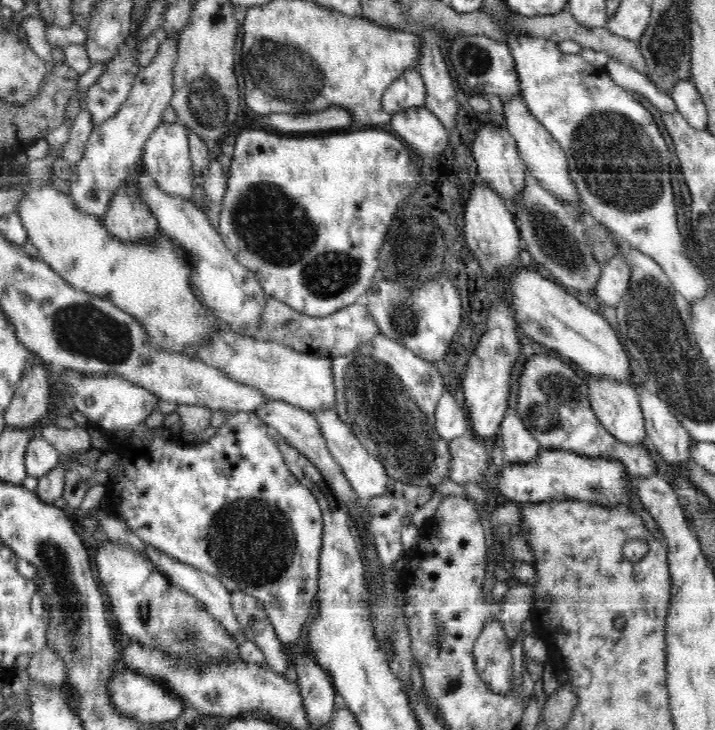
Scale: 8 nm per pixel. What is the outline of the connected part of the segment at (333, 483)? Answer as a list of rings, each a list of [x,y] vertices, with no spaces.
[[[270,400],[260,408],[257,408],[255,413],[260,420],[267,424],[268,428],[282,436],[289,445],[292,445],[312,461],[312,464],[315,465],[315,468],[322,474],[324,480],[327,481],[328,487],[332,490],[340,505],[349,512],[350,528],[353,530],[355,539],[360,543],[360,549],[364,548],[362,547],[362,542],[366,538],[372,538],[369,528],[370,513],[368,513],[368,506],[366,506],[365,501],[360,500],[360,497],[353,492],[348,480],[344,477],[344,473],[338,467],[336,460],[329,454],[328,447],[325,446],[325,438],[321,435],[315,415],[283,400]]]

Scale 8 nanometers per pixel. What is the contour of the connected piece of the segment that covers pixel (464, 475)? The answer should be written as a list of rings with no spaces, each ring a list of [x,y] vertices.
[[[461,436],[459,439],[449,441],[451,454],[449,480],[458,483],[477,483],[485,480],[484,474],[488,466],[488,449],[484,441],[477,436]]]

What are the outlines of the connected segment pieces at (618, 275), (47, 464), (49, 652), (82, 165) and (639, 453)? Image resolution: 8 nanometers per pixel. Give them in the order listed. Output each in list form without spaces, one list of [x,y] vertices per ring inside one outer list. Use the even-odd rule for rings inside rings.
[[[618,254],[603,264],[602,278],[598,282],[598,295],[604,304],[615,307],[631,286],[631,265]]]
[[[44,437],[31,440],[25,451],[25,468],[30,477],[40,479],[47,476],[58,465],[59,450]]]
[[[46,644],[44,648],[32,654],[26,670],[29,674],[29,683],[65,686],[66,665],[56,655],[54,645]]]
[[[170,34],[162,40],[160,50],[150,65],[135,74],[128,98],[120,106],[120,110],[92,131],[82,157],[72,164],[69,198],[81,214],[96,218],[101,226],[106,226],[107,210],[114,202],[120,184],[130,178],[132,164],[143,156],[148,138],[163,124],[160,122],[162,112],[170,104],[175,91],[172,73],[175,63],[179,60],[179,50],[176,50],[176,46],[179,46],[178,34]]]
[[[536,354],[528,358],[523,367],[522,376],[519,378],[517,412],[524,426],[542,448],[570,451],[580,456],[592,456],[594,459],[613,459],[613,462],[621,464],[628,475],[657,476],[658,466],[651,450],[647,448],[648,440],[637,445],[626,444],[602,427],[588,402],[587,388],[583,387],[583,380],[580,380],[575,367],[569,361],[548,354]]]

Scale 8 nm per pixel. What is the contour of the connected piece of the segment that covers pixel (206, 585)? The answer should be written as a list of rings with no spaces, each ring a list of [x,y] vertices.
[[[145,544],[146,556],[153,562],[156,570],[159,570],[159,575],[165,575],[169,584],[174,589],[181,589],[182,592],[187,592],[190,596],[194,596],[204,605],[204,609],[218,621],[227,631],[228,634],[242,634],[241,624],[238,623],[238,617],[234,613],[232,607],[231,592],[226,589],[223,584],[215,576],[206,574],[193,566],[184,564],[172,556],[159,552],[156,548]]]

